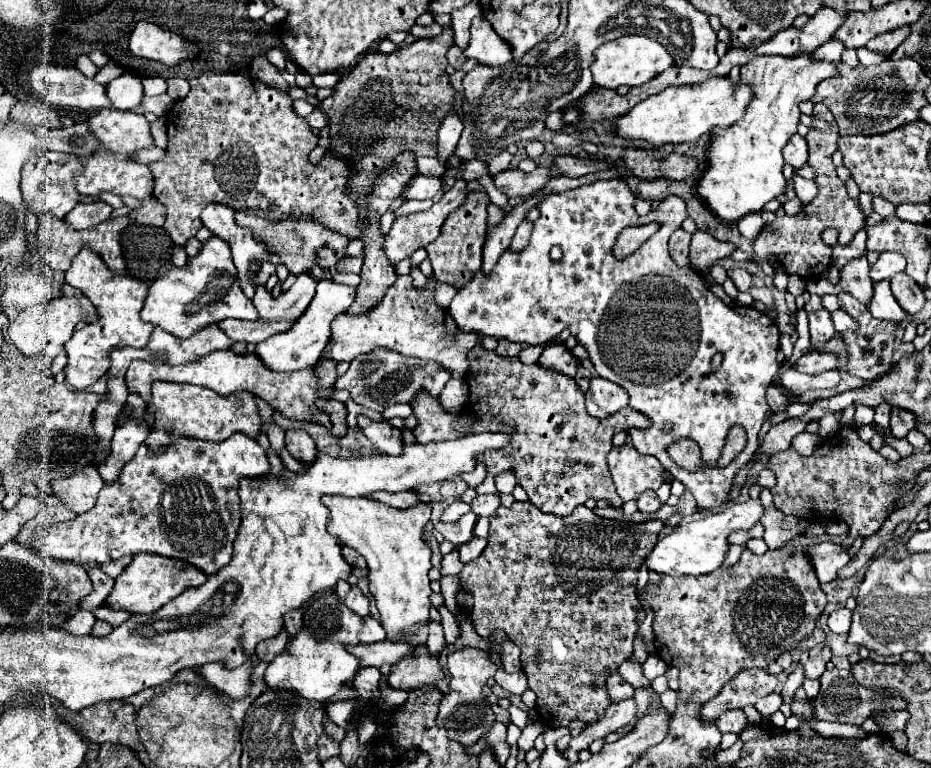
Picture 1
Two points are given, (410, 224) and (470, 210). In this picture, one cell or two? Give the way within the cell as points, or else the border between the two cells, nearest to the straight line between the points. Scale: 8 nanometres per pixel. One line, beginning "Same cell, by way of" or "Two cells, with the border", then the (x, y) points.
Two cells, with the border (425, 248), (437, 239), (447, 217), (453, 211), (456, 211), (460, 204), (463, 204), (468, 193)

